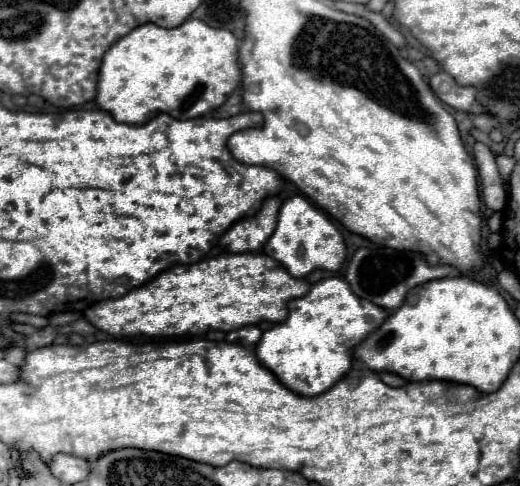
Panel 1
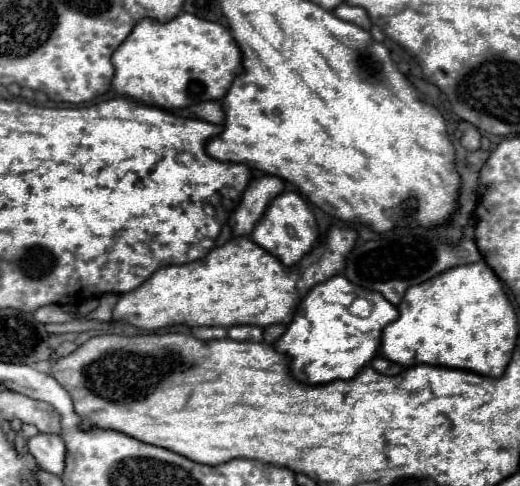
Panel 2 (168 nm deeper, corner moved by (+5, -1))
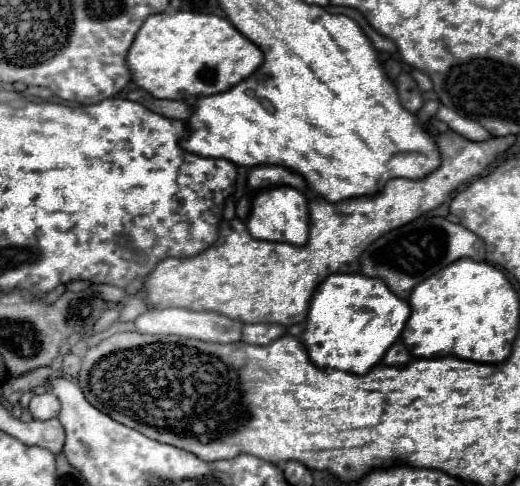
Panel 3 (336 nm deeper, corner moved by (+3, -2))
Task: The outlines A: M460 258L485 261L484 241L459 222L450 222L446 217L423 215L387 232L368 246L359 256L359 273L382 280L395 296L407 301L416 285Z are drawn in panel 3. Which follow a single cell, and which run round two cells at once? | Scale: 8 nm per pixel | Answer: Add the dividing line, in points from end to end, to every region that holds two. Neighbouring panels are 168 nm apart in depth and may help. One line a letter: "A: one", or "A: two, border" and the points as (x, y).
A: one

